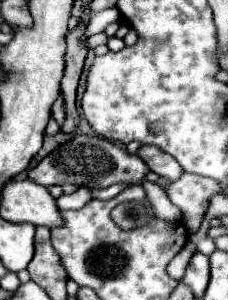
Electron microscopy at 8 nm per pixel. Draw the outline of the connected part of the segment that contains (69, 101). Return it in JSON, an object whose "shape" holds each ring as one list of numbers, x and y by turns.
{"shape":[[82,20,78,24,78,28,74,32,68,34,68,50,66,50,66,70,64,70,64,78,62,78,62,98,64,98,64,124,62,130,72,134,76,124,78,124,78,112,76,112,76,88,78,88,78,80,84,68,84,60,88,54,88,46,82,44,82,38,86,34,86,26,88,20]]}

